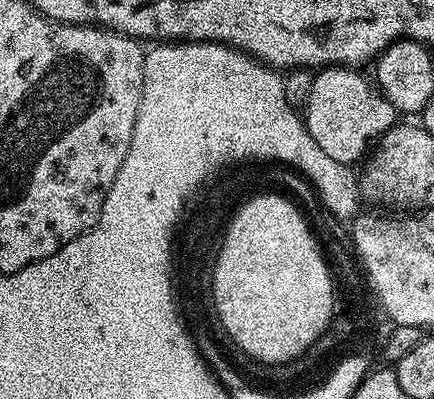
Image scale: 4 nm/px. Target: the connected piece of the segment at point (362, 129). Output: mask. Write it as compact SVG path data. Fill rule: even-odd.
M352 66L319 69L314 75L309 98L302 107L302 119L310 138L314 138L314 142L318 142L318 146L322 146L324 153L330 158L334 158L334 162L355 165L356 160L363 161L369 149L385 132L392 129L392 125L398 120L396 107L387 100L383 92L374 87L373 81L369 77L368 81L360 72L363 71Z

